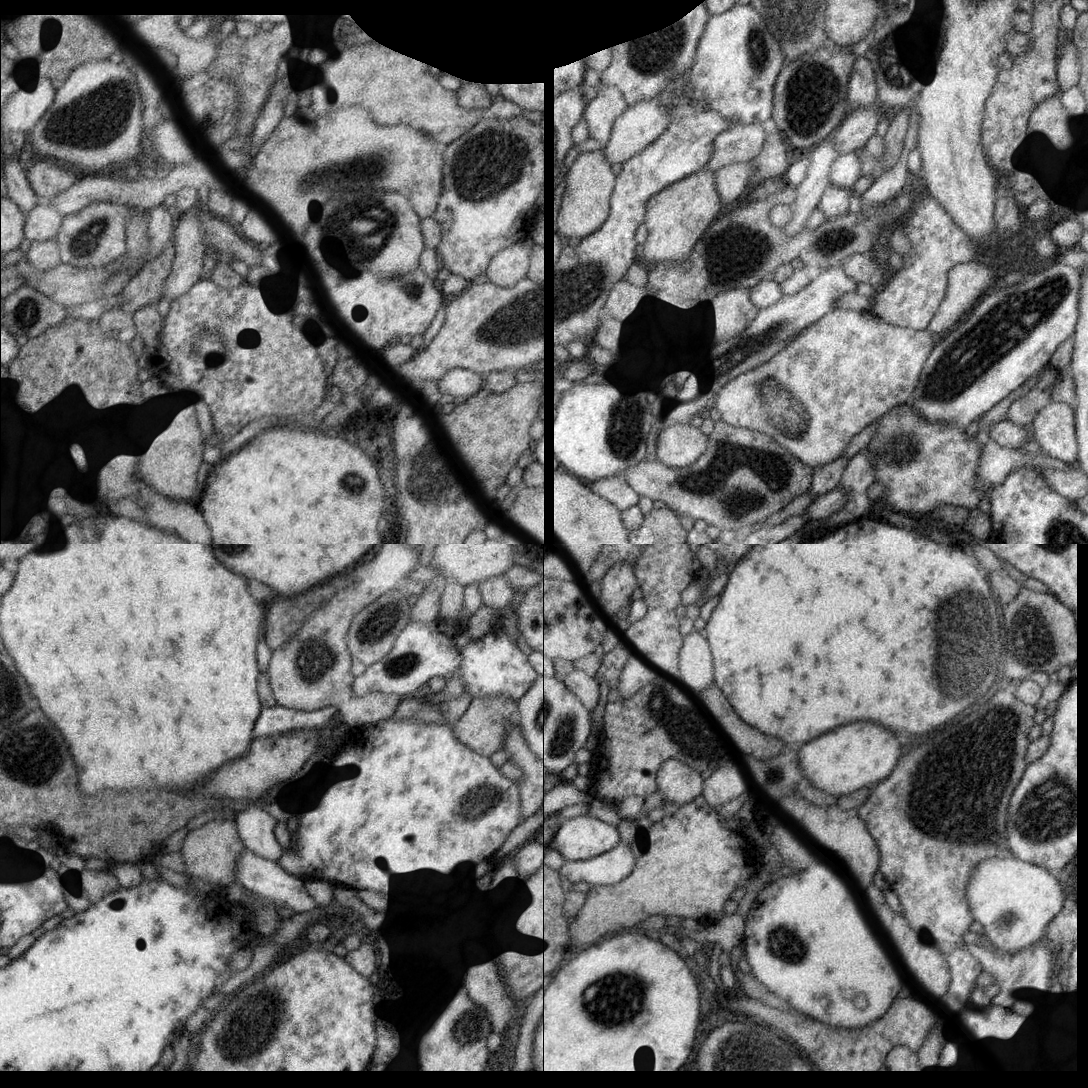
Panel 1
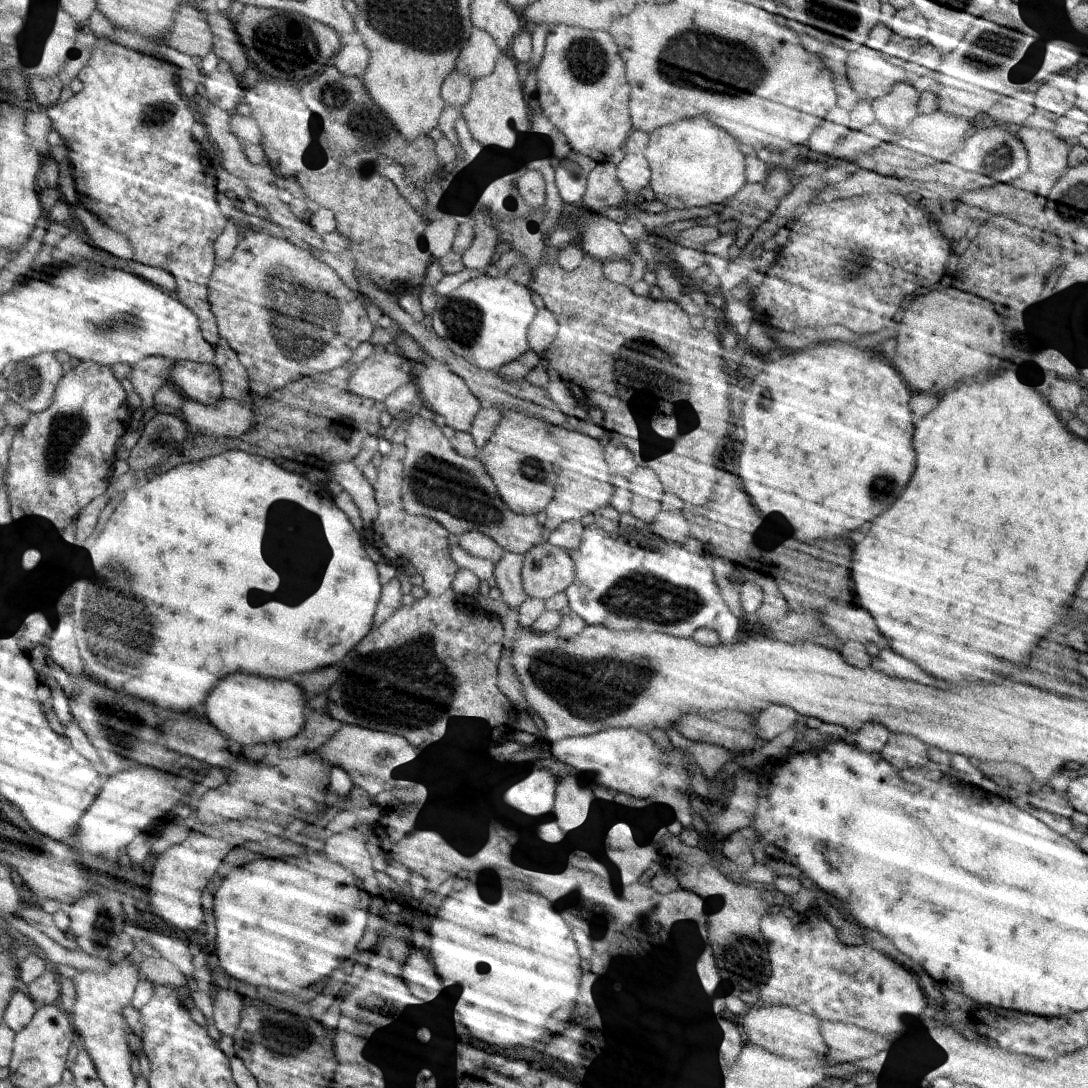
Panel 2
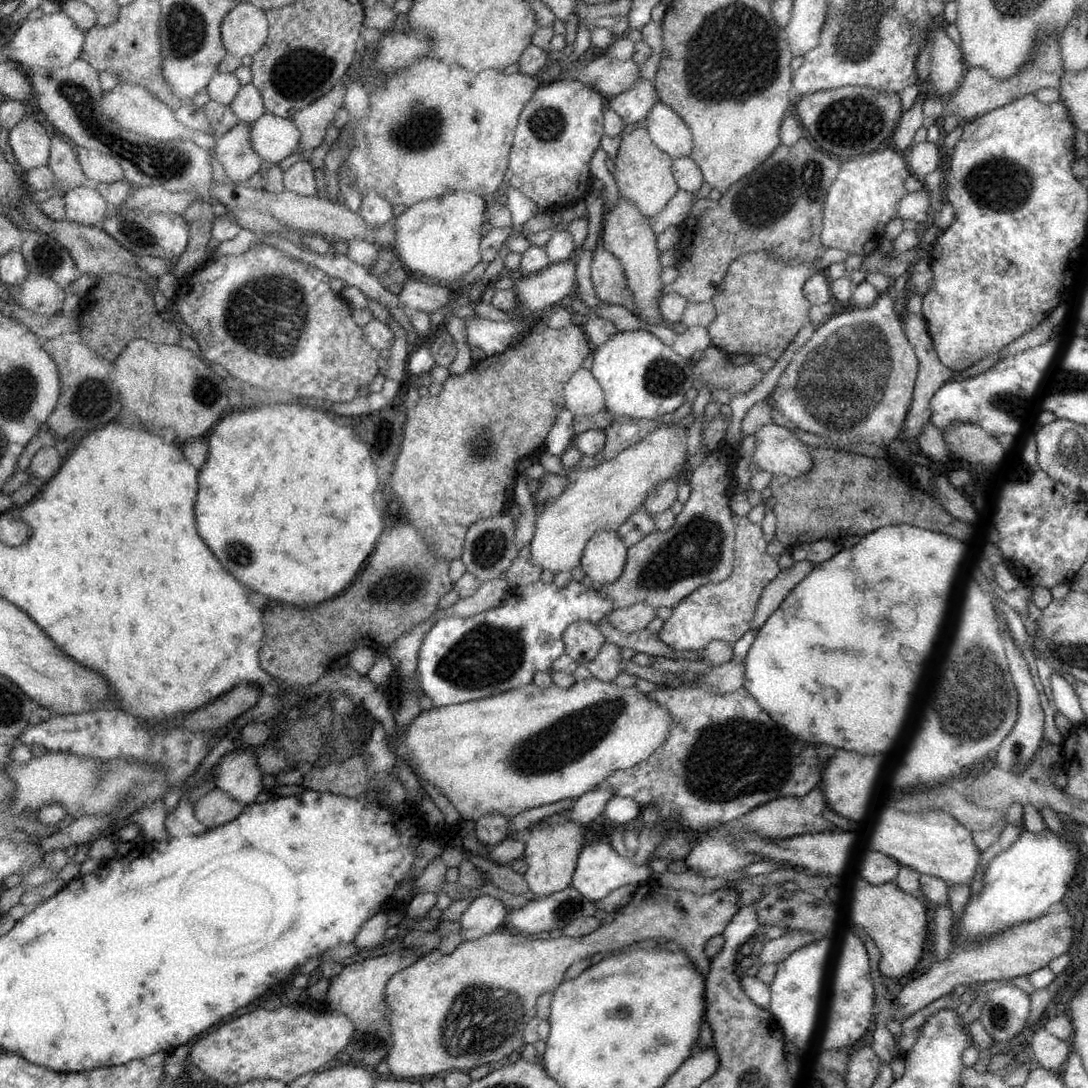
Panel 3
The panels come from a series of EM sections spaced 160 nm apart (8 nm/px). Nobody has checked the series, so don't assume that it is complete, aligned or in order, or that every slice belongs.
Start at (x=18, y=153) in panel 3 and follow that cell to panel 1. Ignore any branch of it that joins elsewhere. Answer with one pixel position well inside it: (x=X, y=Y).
(x=9, y=224)

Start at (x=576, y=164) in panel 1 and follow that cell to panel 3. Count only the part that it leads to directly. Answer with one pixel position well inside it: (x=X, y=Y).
(x=642, y=175)

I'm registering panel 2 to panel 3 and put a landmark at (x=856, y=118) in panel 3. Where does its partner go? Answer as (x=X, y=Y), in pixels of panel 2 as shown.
(x=277, y=46)

